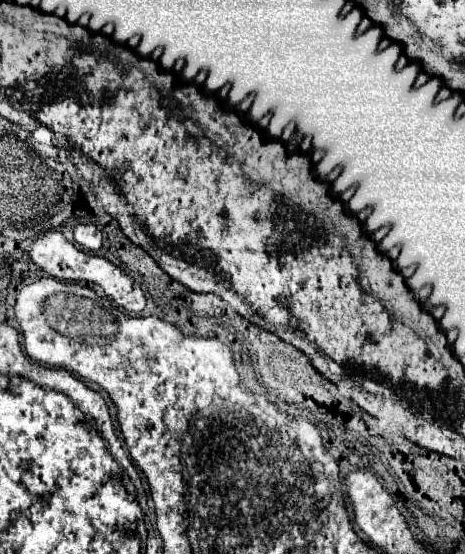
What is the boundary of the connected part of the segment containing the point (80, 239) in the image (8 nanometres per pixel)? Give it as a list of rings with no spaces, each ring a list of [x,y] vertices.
[[[78,225],[74,229],[74,241],[90,253],[96,253],[102,247],[102,233],[98,231],[96,225]]]

